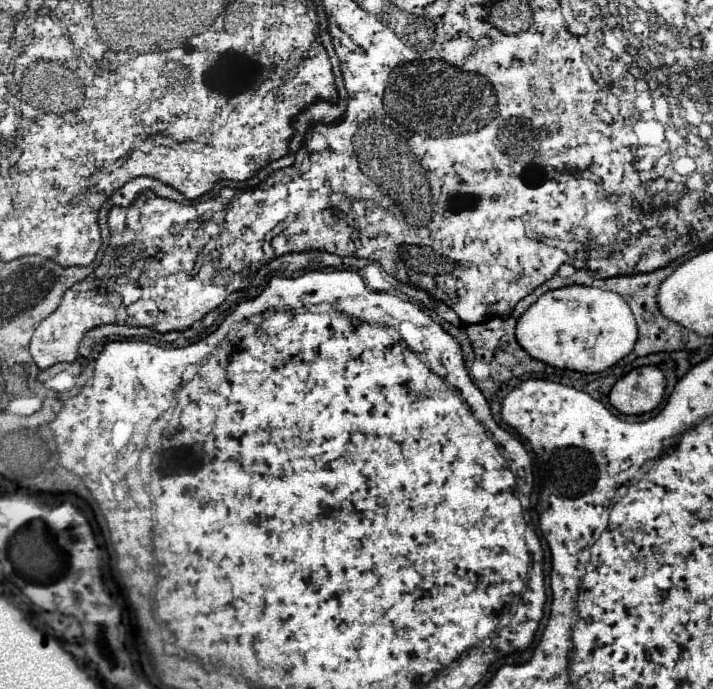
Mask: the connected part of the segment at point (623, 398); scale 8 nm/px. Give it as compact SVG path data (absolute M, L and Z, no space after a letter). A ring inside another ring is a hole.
M641 366L615 382L609 392L609 402L621 414L645 414L659 406L663 394L663 372L655 366Z

